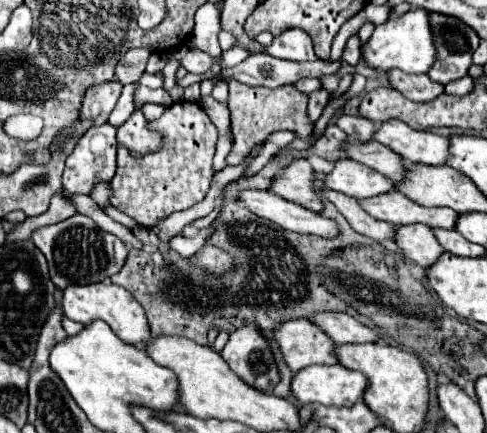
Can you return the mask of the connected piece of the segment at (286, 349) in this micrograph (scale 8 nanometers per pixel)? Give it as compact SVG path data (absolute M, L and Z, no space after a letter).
M290 320L274 332L282 356L290 370L298 370L312 364L338 364L332 338L310 320Z

